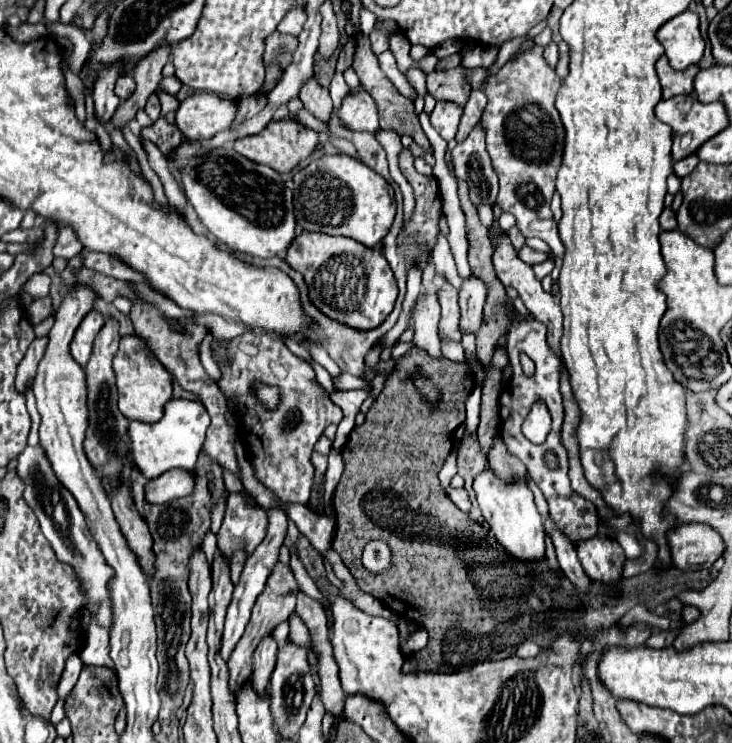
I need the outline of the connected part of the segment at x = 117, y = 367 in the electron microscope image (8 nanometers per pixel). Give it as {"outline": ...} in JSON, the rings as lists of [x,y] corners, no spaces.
{"outline":[[[126,335],[120,339],[118,353],[114,357],[114,373],[118,387],[118,409],[128,417],[144,423],[154,423],[162,419],[164,405],[172,397],[172,375],[162,367],[158,357],[146,347],[138,335]]]}

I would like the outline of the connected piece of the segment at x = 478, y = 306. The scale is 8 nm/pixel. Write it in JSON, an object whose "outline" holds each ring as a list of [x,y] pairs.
{"outline":[[[470,275],[464,279],[462,289],[460,289],[460,309],[462,309],[460,331],[462,333],[464,331],[474,333],[480,327],[486,295],[488,295],[488,287],[480,277]]]}

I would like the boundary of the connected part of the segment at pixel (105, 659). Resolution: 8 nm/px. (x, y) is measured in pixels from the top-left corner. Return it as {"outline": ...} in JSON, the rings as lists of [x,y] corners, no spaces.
{"outline":[[[94,617],[90,621],[88,633],[86,633],[88,645],[80,652],[79,657],[84,664],[100,667],[108,667],[114,671],[114,663],[110,663],[110,643],[108,643],[108,631],[98,627],[94,623]]]}

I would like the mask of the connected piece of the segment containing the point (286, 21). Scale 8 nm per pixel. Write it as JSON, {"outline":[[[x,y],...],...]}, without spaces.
{"outline":[[[292,9],[280,23],[278,23],[278,31],[284,35],[294,35],[298,37],[302,33],[302,27],[306,23],[306,13],[300,9]]]}

